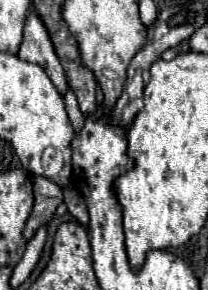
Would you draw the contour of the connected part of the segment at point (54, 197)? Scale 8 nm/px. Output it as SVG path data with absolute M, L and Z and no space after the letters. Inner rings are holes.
M34 177L34 211L24 227L26 239L30 239L34 235L36 227L40 227L52 219L52 215L60 203L62 203L62 189L46 177Z

